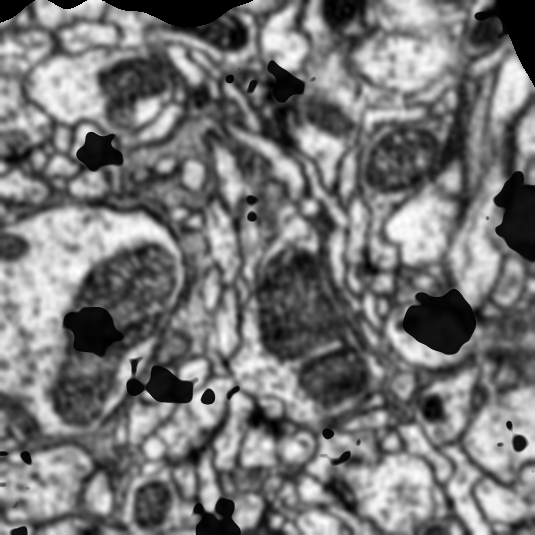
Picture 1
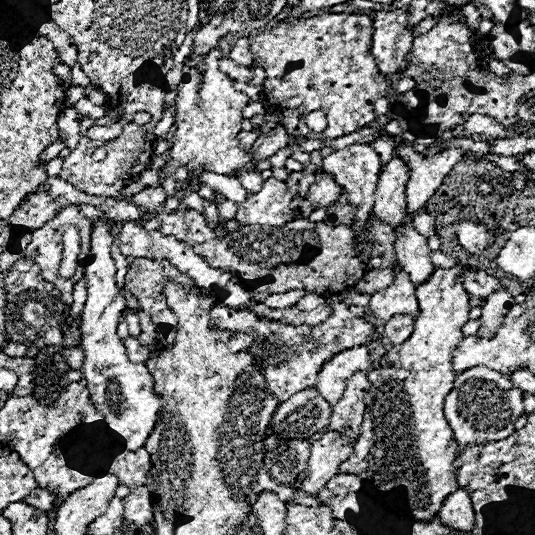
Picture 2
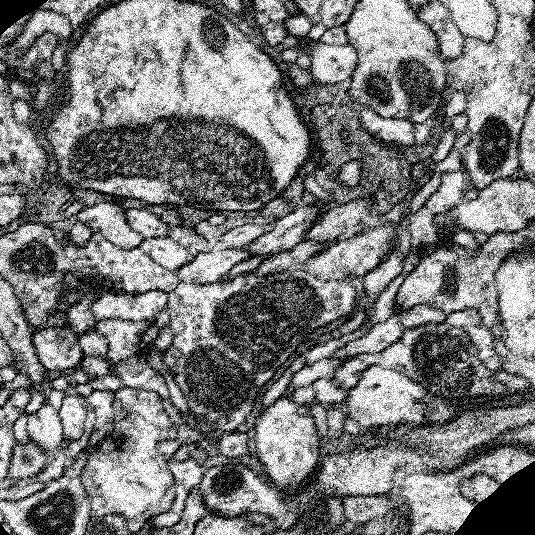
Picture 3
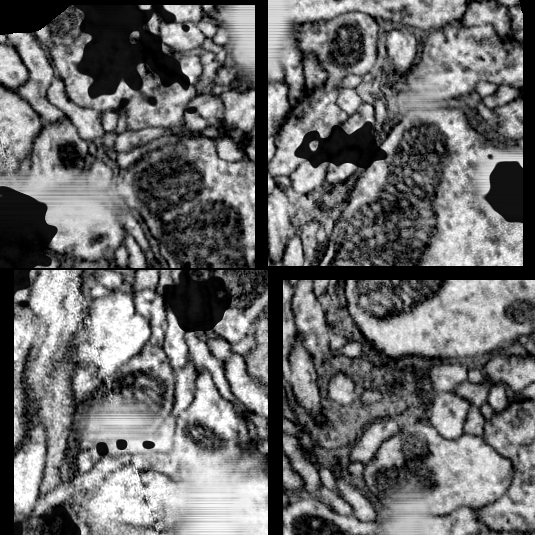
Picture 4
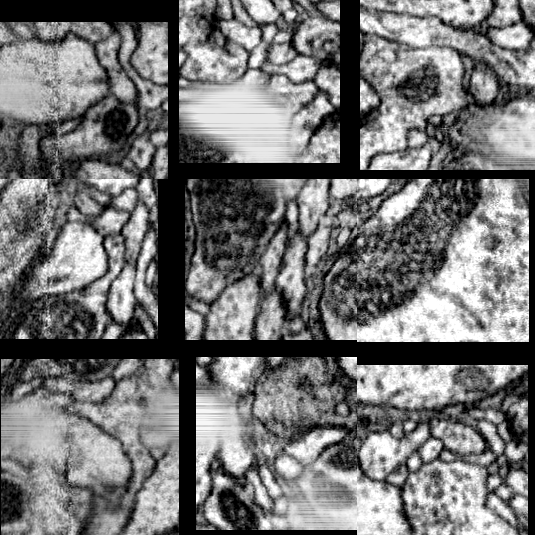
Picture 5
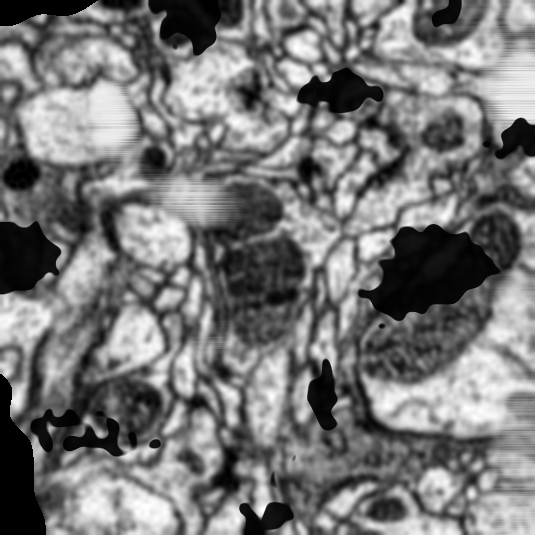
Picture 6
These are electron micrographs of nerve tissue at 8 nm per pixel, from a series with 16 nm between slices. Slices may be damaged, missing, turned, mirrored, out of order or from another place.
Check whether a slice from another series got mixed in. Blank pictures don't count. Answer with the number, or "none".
2

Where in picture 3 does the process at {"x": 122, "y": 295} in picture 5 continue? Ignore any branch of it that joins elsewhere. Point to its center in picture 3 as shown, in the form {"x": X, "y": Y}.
{"x": 382, "y": 335}

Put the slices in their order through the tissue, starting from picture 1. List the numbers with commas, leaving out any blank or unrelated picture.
1, 4, 3, 6, 5

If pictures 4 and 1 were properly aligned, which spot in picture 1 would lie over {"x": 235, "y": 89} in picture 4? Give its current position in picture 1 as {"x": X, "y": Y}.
{"x": 264, "y": 469}

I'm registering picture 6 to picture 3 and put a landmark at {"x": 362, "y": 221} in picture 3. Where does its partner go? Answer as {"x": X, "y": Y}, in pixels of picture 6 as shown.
{"x": 289, "y": 422}

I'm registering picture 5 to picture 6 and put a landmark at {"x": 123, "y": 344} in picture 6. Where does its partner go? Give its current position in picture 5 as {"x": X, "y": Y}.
{"x": 63, "y": 262}

